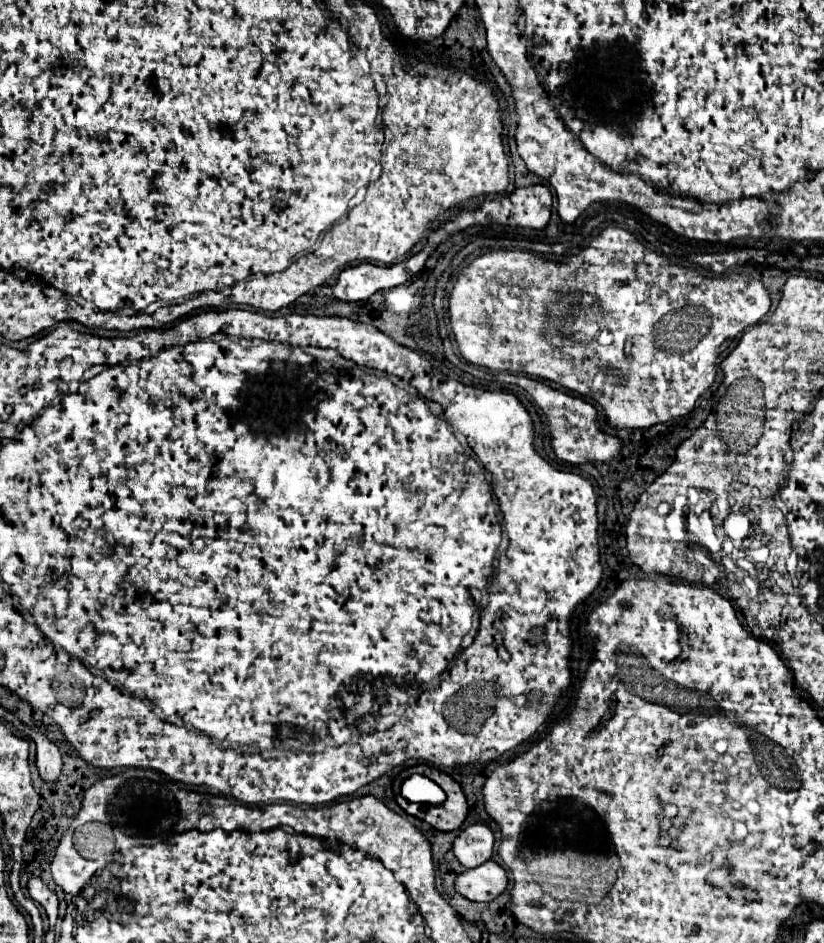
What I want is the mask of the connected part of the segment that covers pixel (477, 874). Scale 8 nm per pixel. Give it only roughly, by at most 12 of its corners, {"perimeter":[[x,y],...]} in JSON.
{"perimeter":[[489,860],[465,870],[455,890],[491,902],[507,888],[507,872]]}

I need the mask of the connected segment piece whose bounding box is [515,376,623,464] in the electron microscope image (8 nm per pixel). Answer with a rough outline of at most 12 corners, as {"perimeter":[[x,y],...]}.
{"perimeter":[[519,376],[547,414],[553,450],[569,464],[611,462],[623,440],[599,428],[581,398]]}

